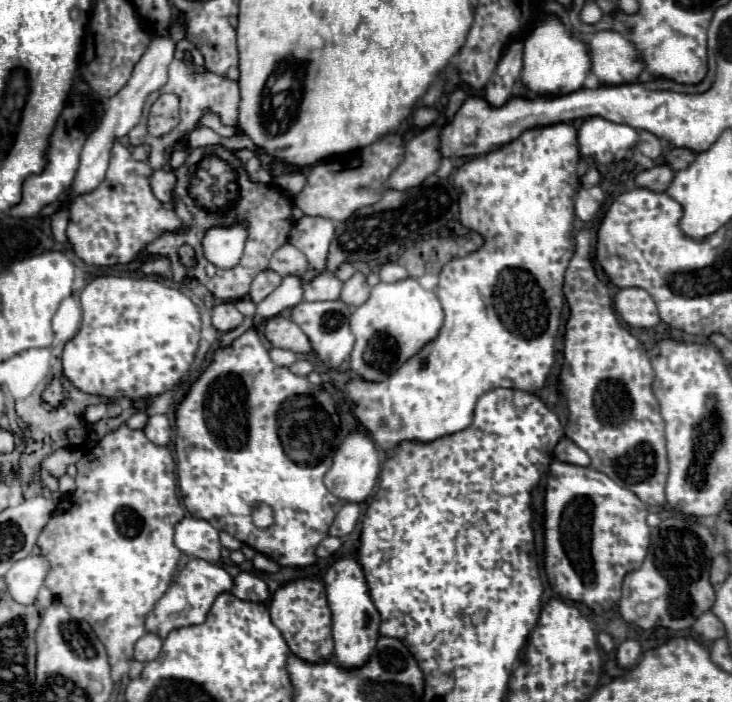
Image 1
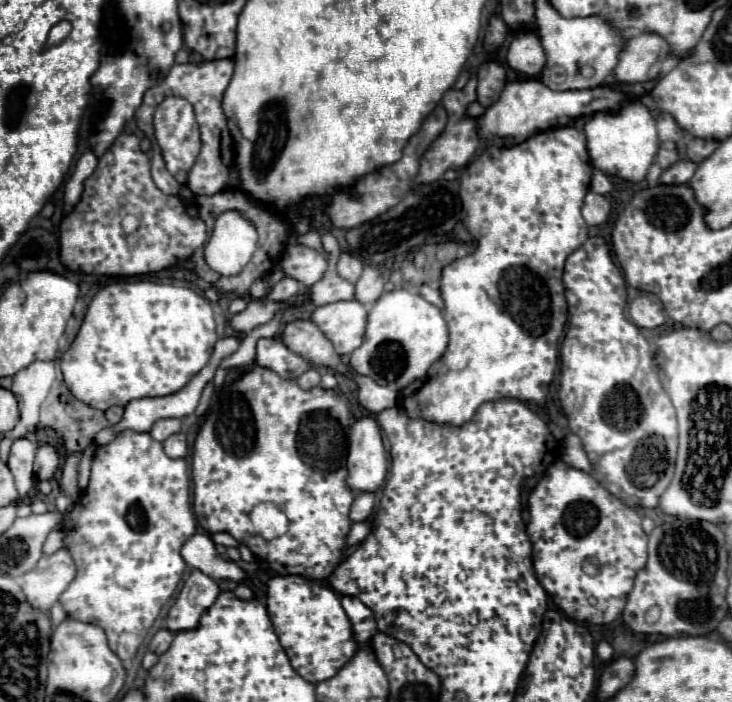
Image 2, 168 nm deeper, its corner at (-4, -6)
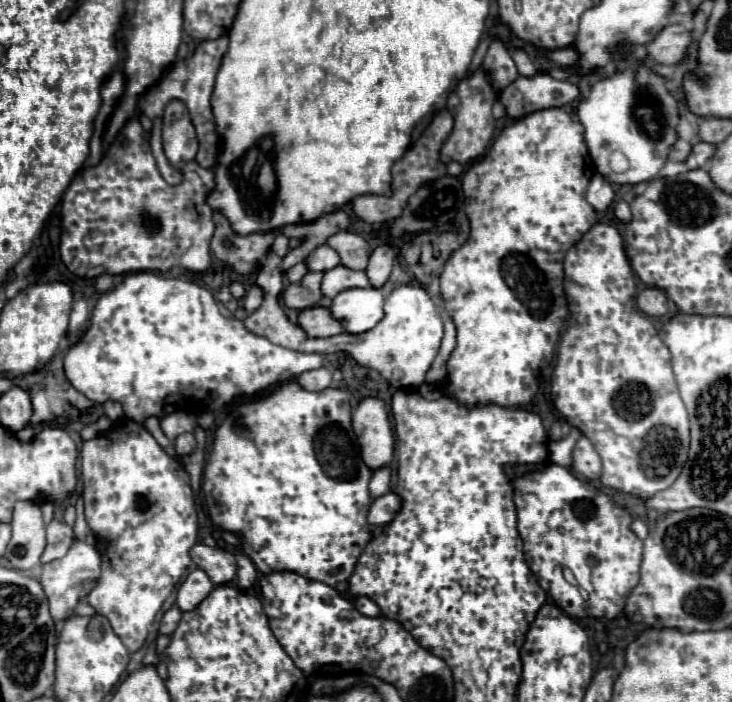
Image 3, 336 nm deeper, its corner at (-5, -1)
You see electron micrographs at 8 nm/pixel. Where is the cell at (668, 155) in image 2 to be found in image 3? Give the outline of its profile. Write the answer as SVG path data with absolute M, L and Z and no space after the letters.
M677 141L671 149L669 149L669 161L685 161L687 155L691 153L691 145L687 141Z

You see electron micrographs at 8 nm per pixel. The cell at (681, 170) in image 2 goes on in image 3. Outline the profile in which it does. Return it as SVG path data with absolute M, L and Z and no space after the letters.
M697 143L697 145L693 145L691 155L689 155L687 161L685 161L687 169L705 167L707 161L713 157L713 153L715 153L715 145L711 145L711 143Z

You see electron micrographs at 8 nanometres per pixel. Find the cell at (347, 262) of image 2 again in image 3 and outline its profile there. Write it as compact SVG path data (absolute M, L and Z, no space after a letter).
M339 231L327 239L327 245L331 245L339 253L341 265L355 271L361 271L367 267L371 247L361 235L351 231Z

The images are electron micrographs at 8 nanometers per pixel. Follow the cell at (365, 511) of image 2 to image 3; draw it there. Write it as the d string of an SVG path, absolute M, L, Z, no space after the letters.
M383 467L379 471L373 473L371 477L371 483L369 483L369 493L371 497L381 497L389 491L389 481L391 481L391 471L389 467Z

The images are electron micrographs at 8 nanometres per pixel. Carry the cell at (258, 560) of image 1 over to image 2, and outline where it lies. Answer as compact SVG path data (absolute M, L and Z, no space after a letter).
M194 534L182 546L182 558L188 566L204 572L214 580L242 582L248 577L248 574L241 567L236 566L232 560L220 560L212 538L204 534Z

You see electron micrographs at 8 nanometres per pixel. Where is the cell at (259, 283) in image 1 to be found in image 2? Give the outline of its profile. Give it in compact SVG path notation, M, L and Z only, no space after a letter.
M286 276L286 278L282 278L278 284L272 286L268 298L270 298L270 300L288 300L288 298L292 298L298 290L300 290L300 282L294 280L294 278L290 278L290 276Z

